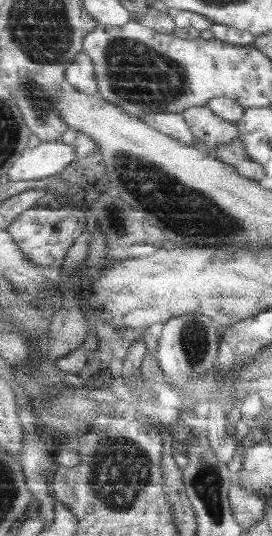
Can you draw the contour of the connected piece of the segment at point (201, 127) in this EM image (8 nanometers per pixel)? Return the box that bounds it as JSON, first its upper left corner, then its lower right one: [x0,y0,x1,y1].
[182,106,239,148]

